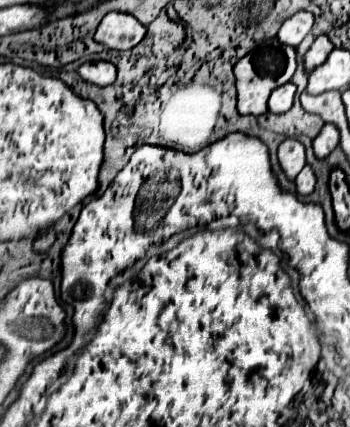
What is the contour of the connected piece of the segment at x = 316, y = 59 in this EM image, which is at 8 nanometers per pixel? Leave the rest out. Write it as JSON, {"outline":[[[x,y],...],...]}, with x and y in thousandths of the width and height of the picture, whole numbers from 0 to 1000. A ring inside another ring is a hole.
{"outline":[[[914,82],[897,96],[897,105],[880,115],[880,124],[869,129],[869,171],[886,176],[903,157],[914,157],[914,148],[926,148],[926,138],[937,138],[949,115],[954,115],[954,105],[943,101],[943,91],[931,82]]]}

